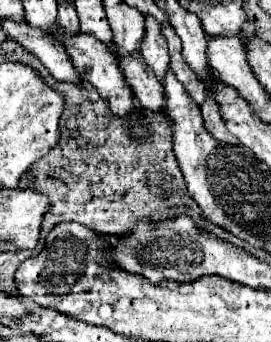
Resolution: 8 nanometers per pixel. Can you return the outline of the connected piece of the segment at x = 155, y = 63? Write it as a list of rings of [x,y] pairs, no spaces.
[[[146,17],[146,35],[140,53],[146,65],[154,71],[156,79],[162,81],[168,71],[168,49],[166,49],[166,39],[162,35],[162,29],[160,25],[156,25],[154,17]]]

